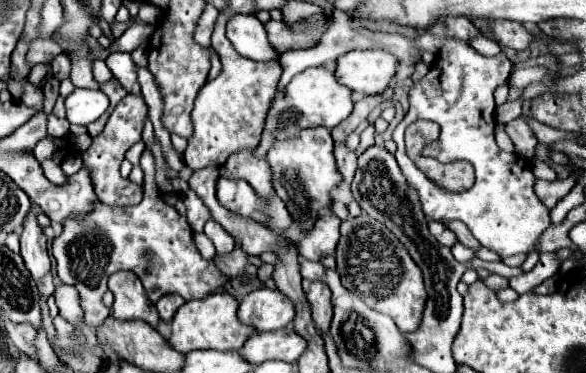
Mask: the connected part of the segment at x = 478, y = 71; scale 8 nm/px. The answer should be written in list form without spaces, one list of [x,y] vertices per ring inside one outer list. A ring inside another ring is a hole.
[[[447,39],[439,51],[435,69],[409,89],[409,111],[405,119],[395,127],[393,141],[397,143],[395,159],[407,177],[409,185],[417,189],[423,213],[433,221],[463,221],[473,237],[487,249],[495,251],[499,257],[509,257],[517,253],[537,251],[539,237],[551,225],[549,209],[539,201],[533,191],[535,175],[527,159],[501,151],[495,143],[495,103],[493,91],[505,85],[511,73],[511,61],[505,53],[495,57],[483,57],[471,49],[465,41]],[[419,119],[429,119],[441,125],[441,135],[435,143],[425,147],[429,157],[441,163],[451,163],[465,159],[475,167],[475,189],[465,189],[459,193],[449,193],[447,189],[435,185],[427,175],[415,167],[415,163],[405,153],[403,133],[409,123]]]

